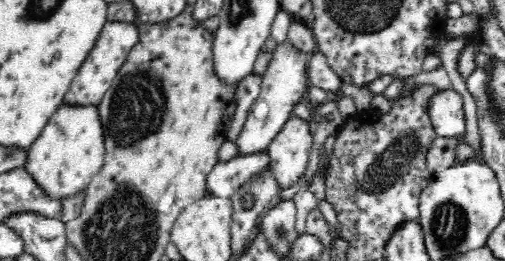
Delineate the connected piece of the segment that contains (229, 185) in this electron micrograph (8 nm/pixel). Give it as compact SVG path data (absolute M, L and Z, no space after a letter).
M267 150L239 154L228 160L220 160L208 175L207 190L215 196L231 198L239 188L253 177L271 170L271 156Z

